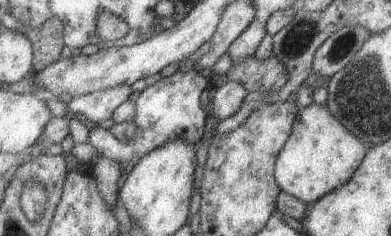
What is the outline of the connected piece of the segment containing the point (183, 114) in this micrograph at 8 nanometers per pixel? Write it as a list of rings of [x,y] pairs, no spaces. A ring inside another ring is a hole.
[[[192,68],[186,72],[176,71],[170,76],[157,76],[148,82],[139,94],[135,102],[134,126],[136,134],[128,142],[120,142],[110,134],[108,129],[92,126],[88,130],[87,142],[97,150],[97,155],[104,156],[108,160],[114,160],[118,164],[138,162],[144,154],[150,150],[182,138],[190,144],[197,143],[206,131],[207,121],[205,112],[200,105],[200,92],[208,87],[209,76]]]

